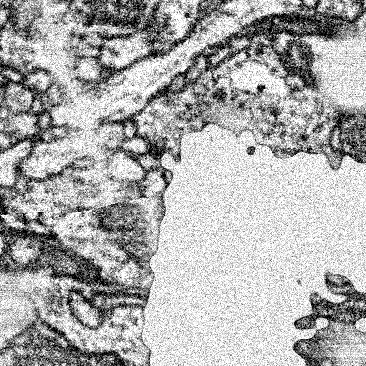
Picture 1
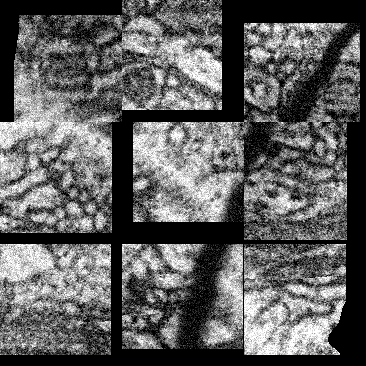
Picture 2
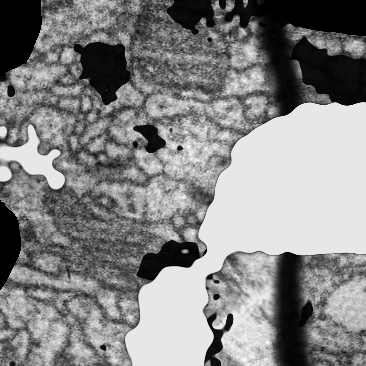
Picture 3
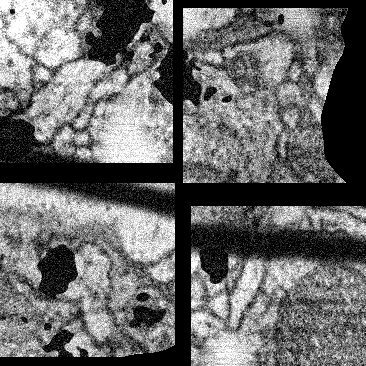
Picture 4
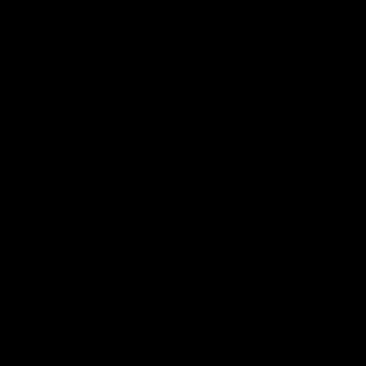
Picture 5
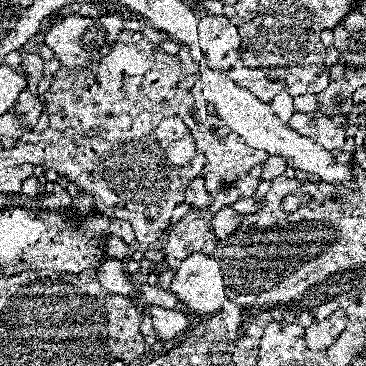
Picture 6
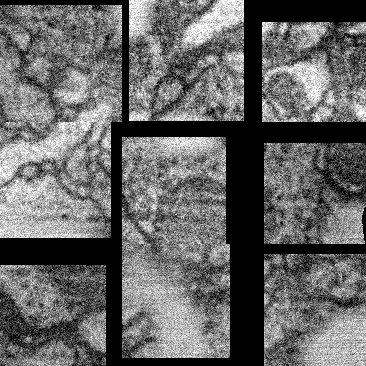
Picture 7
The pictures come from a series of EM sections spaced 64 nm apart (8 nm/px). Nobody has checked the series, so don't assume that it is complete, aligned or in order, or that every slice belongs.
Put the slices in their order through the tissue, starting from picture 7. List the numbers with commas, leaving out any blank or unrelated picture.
7, 4, 1, 6, 2, 3

